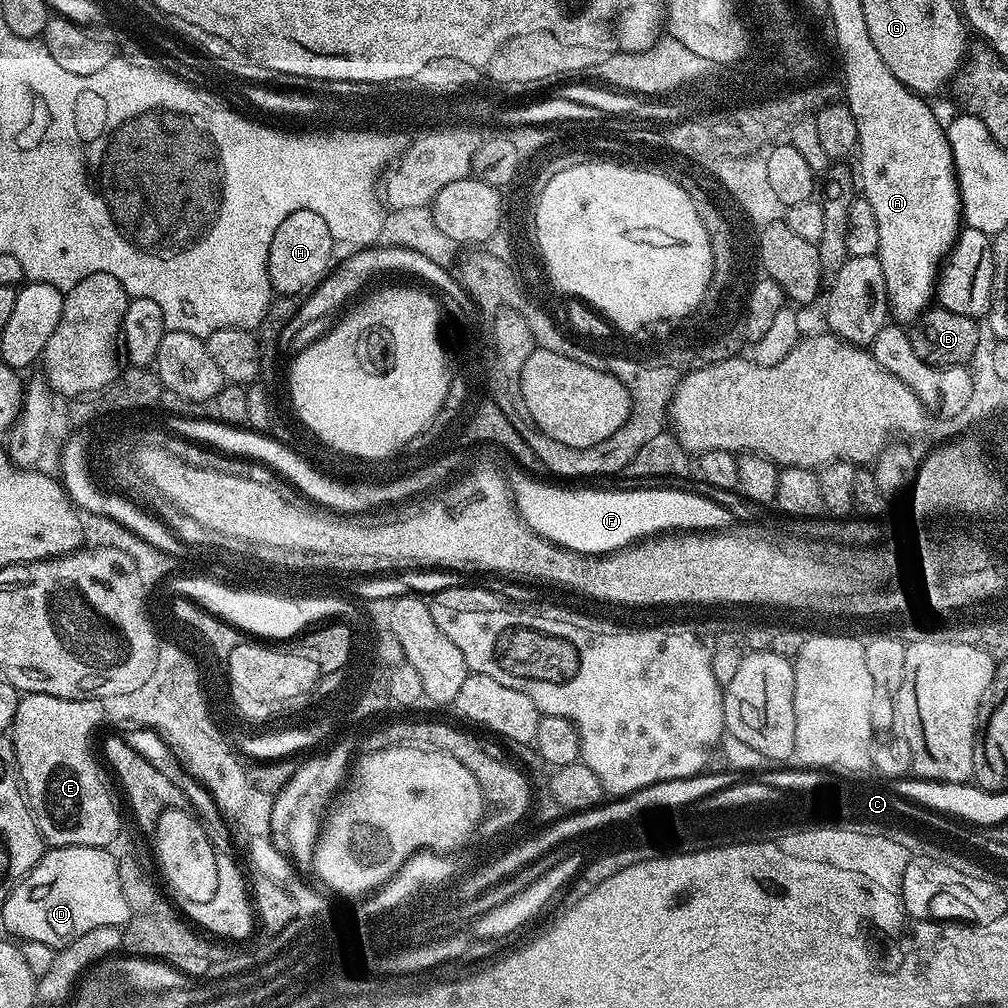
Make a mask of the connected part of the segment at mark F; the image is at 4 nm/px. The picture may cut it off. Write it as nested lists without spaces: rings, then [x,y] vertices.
[[[518,474],[518,482],[510,482],[516,509],[539,536],[575,552],[607,554],[665,532],[719,532],[731,529],[734,524],[730,510],[708,496],[686,489],[641,486],[603,492],[600,488],[559,488],[542,481]]]

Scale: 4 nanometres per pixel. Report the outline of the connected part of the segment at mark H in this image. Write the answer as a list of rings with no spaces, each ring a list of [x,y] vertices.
[[[294,210],[294,214],[280,217],[268,251],[268,281],[277,297],[310,293],[329,275],[333,264],[330,226],[326,226],[322,214],[314,210]]]

